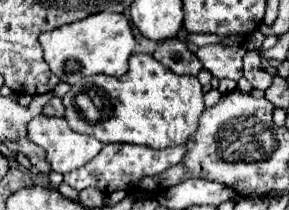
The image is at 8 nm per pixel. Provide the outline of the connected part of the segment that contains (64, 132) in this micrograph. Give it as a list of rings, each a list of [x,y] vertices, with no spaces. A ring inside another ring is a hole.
[[[36,116],[28,122],[28,140],[32,140],[34,144],[38,144],[40,148],[44,148],[46,152],[46,160],[48,164],[52,166],[54,172],[70,172],[70,170],[76,170],[80,166],[84,166],[86,162],[90,162],[100,150],[102,150],[102,142],[96,140],[96,136],[88,136],[88,134],[80,134],[80,132],[74,132],[70,126],[68,126],[68,120],[66,118],[54,118],[54,116]]]

